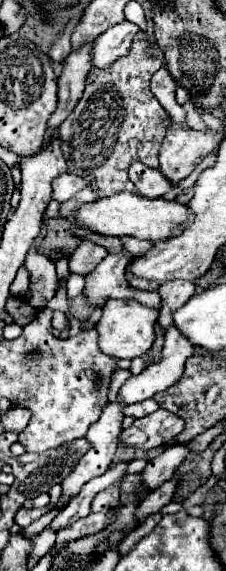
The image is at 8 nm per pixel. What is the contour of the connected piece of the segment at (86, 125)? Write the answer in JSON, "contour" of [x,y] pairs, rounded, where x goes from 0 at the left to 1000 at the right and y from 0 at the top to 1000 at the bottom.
{"contour":[[[615,54],[588,68],[588,93],[518,103],[473,124],[403,121],[358,177],[261,222],[296,303],[385,313],[385,320],[438,335],[420,349],[491,345],[535,335],[597,338],[597,324],[562,310],[588,282],[624,282],[668,296],[704,292],[695,271],[757,208],[659,156],[668,131],[721,117],[721,110],[650,89],[659,79],[659,61]]]}

